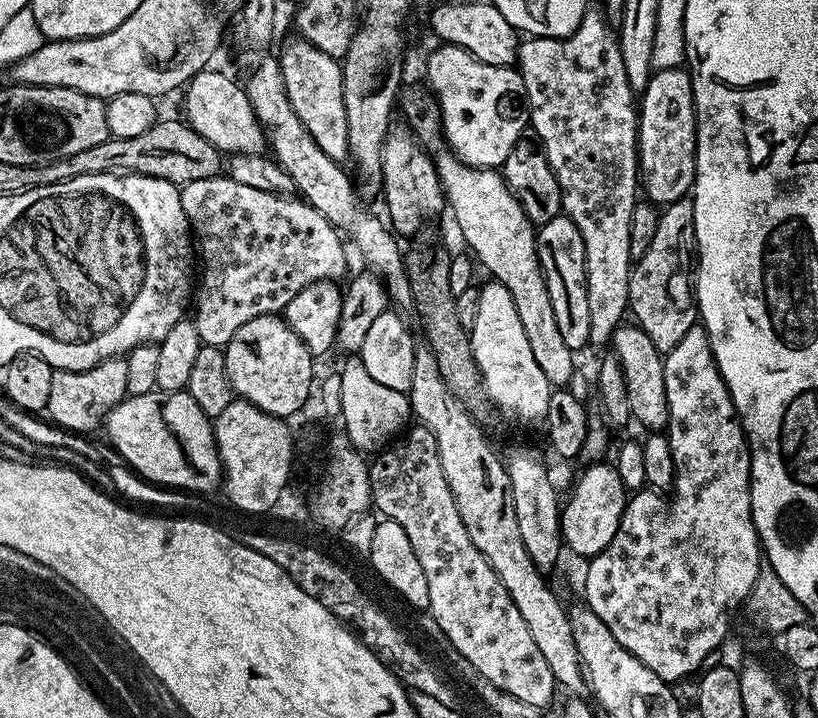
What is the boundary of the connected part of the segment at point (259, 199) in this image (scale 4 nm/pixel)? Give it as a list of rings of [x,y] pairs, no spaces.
[[[221,174],[183,185],[180,201],[198,245],[199,263],[200,260],[204,263],[194,288],[194,319],[201,344],[223,348],[242,326],[246,326],[246,322],[254,322],[254,318],[259,316],[283,313],[298,290],[306,290],[306,286],[317,282],[340,282],[345,279],[348,256],[344,253],[345,241],[341,233],[326,217],[313,212],[302,198],[258,190]]]

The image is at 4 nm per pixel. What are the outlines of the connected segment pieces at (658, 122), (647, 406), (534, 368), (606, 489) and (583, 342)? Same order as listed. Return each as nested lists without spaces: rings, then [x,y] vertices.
[[[683,67],[655,69],[649,84],[638,98],[638,123],[636,125],[636,154],[638,157],[638,184],[649,201],[657,206],[667,206],[685,199],[696,180],[696,107],[692,89],[692,73]]]
[[[625,322],[614,330],[610,341],[611,351],[622,366],[626,378],[626,398],[630,402],[631,419],[637,420],[644,430],[664,430],[668,426],[668,407],[666,406],[666,374],[664,356],[650,342],[650,337],[635,322]]]
[[[488,282],[480,288],[477,304],[477,318],[470,331],[472,341],[471,363],[476,364],[480,376],[484,379],[484,392],[492,399],[492,404],[508,420],[516,424],[537,424],[543,421],[546,410],[550,406],[554,386],[542,374],[538,362],[534,362],[534,354],[530,351],[530,341],[526,338],[526,330],[522,330],[522,318],[518,318],[518,309],[514,307],[514,298],[510,298],[510,290],[495,282]]]
[[[592,462],[588,469],[576,480],[568,500],[563,501],[560,513],[560,534],[563,543],[575,553],[589,558],[597,556],[606,546],[610,546],[610,538],[618,530],[618,522],[624,513],[624,505],[630,496],[624,487],[622,478],[618,478],[618,470],[605,462]]]
[[[563,214],[539,225],[536,234],[536,253],[540,269],[544,272],[546,290],[550,294],[550,306],[554,306],[554,318],[558,318],[558,330],[566,346],[573,350],[587,349],[590,338],[590,298],[586,274],[586,246],[578,226]]]

